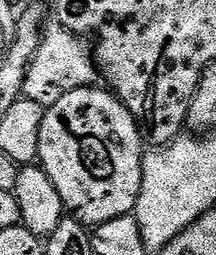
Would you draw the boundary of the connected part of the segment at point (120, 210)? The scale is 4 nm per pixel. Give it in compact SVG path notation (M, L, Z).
M93 84L78 88L74 92L66 92L66 96L62 96L62 100L58 100L53 106L45 109L42 128L38 132L38 165L44 169L46 176L50 176L50 181L53 182L54 188L58 188L58 196L62 196L62 204L65 211L75 218L77 222L81 222L82 225L89 228L106 224L106 220L118 220L118 216L126 216L135 211L136 201L142 188L142 168L144 167L146 153L146 142L142 137L142 127L136 121L135 116L129 112L128 107L111 90L107 88L99 90L98 87L99 85Z

